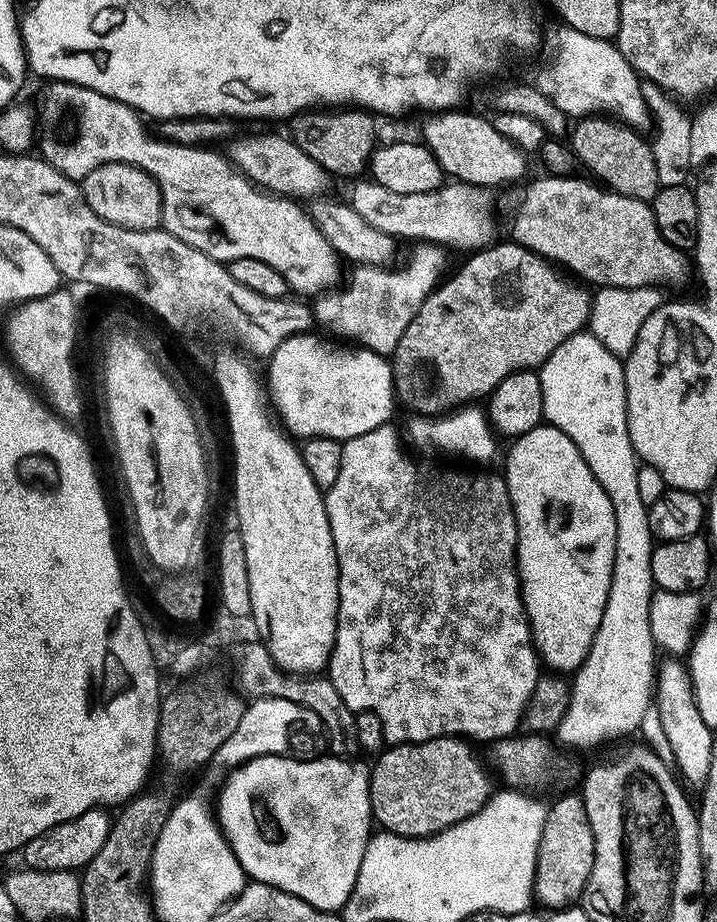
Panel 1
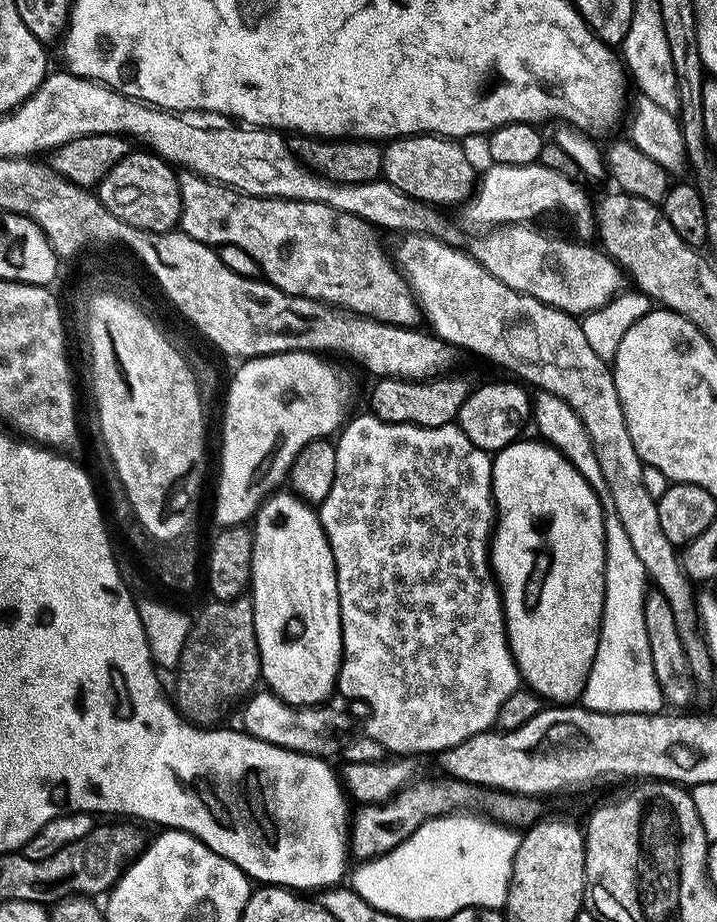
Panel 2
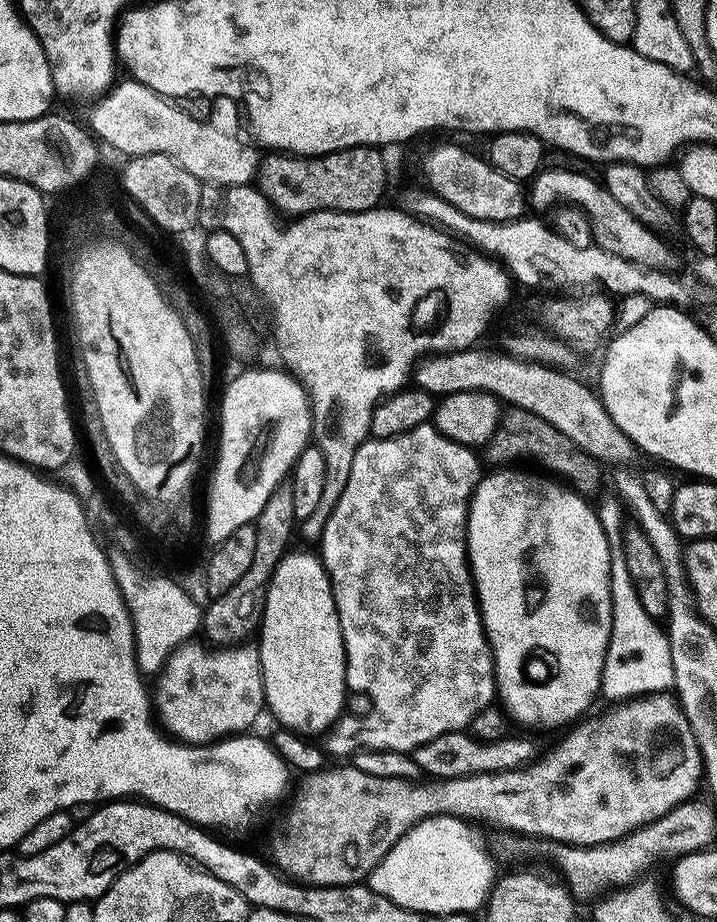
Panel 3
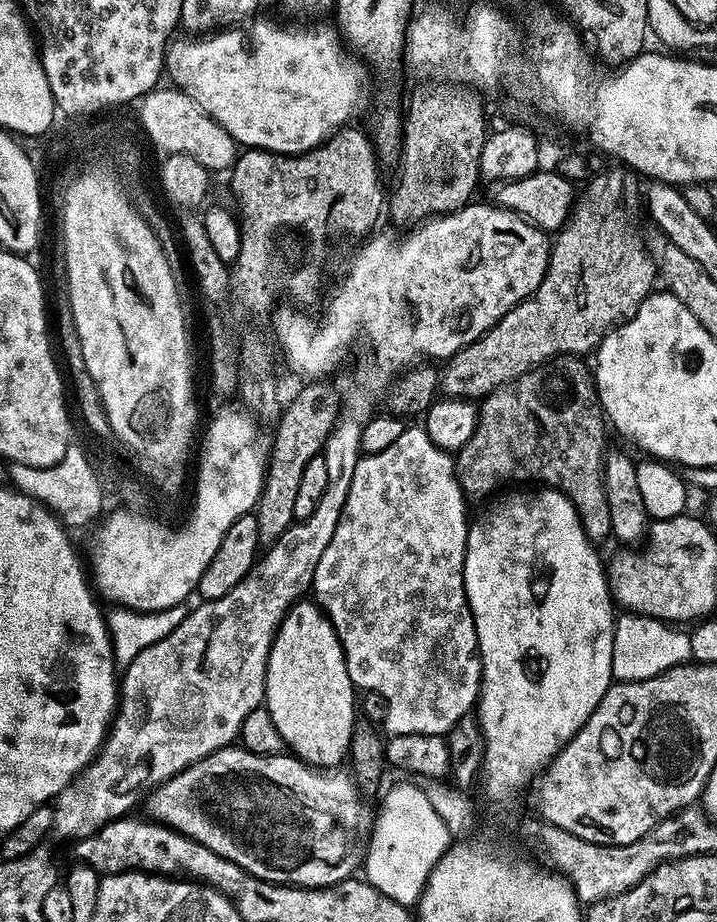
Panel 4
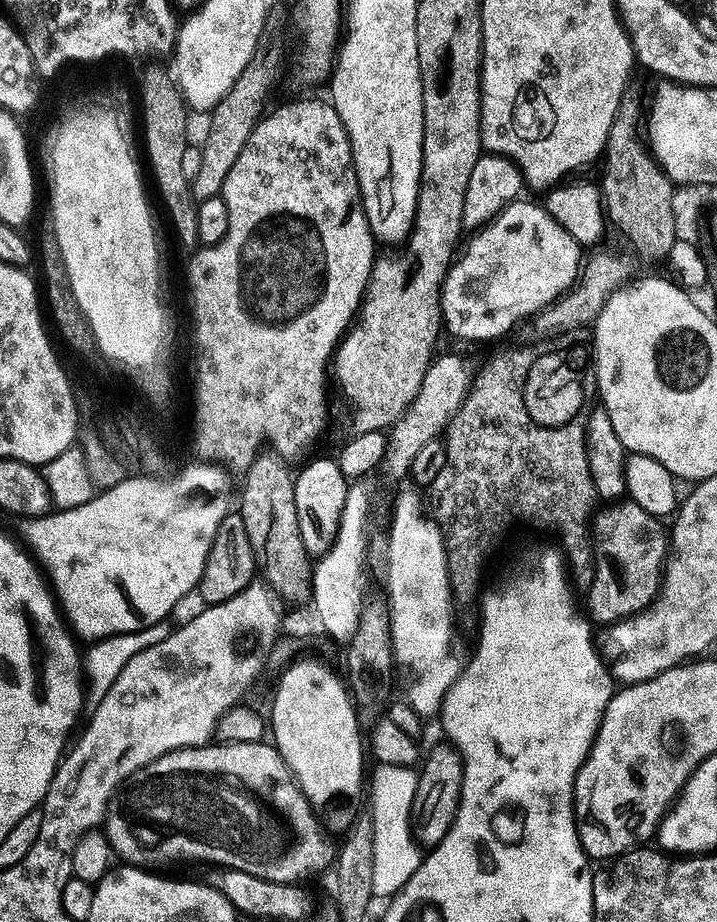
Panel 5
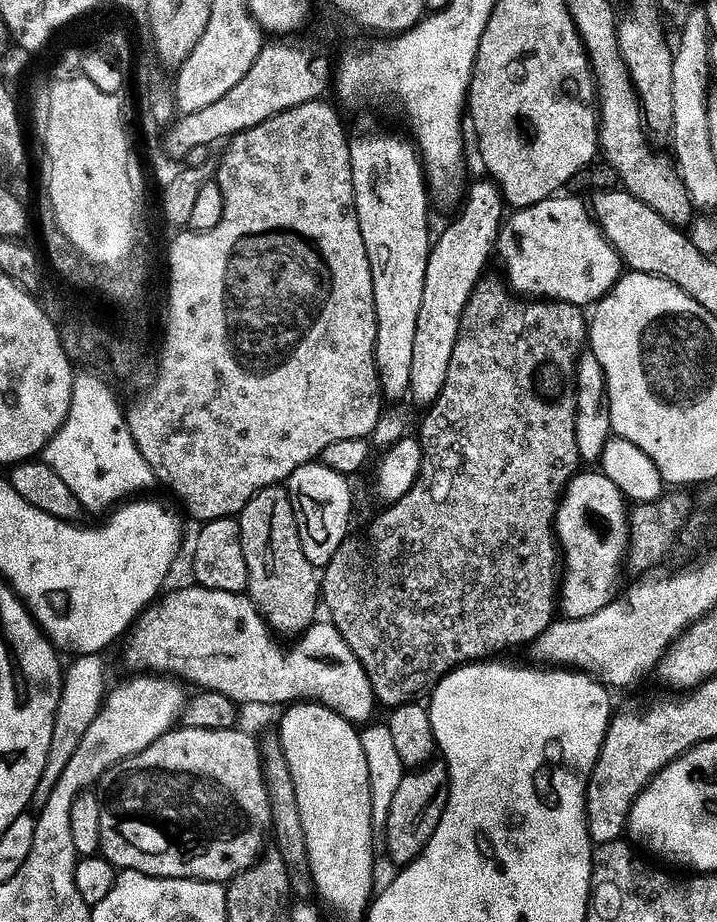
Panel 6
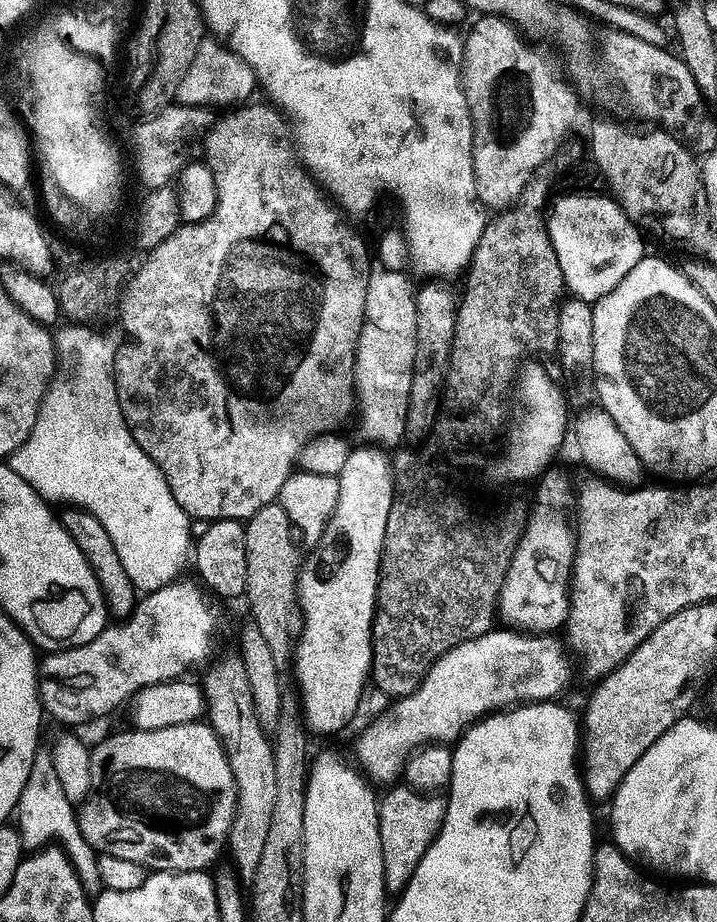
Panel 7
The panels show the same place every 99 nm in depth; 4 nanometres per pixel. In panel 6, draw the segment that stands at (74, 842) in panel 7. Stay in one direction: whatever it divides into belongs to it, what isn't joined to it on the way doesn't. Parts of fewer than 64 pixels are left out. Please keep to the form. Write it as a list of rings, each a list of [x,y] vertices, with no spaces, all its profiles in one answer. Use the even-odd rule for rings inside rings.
[[[103,655],[98,656],[78,656],[75,657],[71,662],[72,665],[67,665],[66,671],[64,673],[64,688],[60,692],[60,705],[58,706],[58,710],[56,711],[56,717],[54,718],[54,738],[50,738],[50,758],[46,762],[46,770],[42,774],[42,782],[38,786],[38,790],[36,791],[36,800],[40,802],[44,802],[47,800],[49,794],[54,790],[54,786],[58,782],[58,778],[62,778],[62,770],[66,770],[66,766],[70,766],[70,758],[74,758],[74,750],[78,750],[78,746],[82,746],[82,738],[86,738],[86,733],[90,731],[90,726],[94,726],[94,718],[98,718],[98,714],[100,713],[100,707],[104,705],[104,701],[106,699],[106,687],[104,688],[104,659]]]

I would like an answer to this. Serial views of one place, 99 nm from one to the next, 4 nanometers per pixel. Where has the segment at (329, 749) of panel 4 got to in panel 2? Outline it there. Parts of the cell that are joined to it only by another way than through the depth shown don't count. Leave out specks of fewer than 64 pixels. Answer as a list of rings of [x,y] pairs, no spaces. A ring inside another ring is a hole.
[[[284,490],[271,500],[265,499],[261,503],[260,511],[254,517],[256,532],[250,536],[250,551],[252,553],[252,582],[250,585],[250,599],[254,606],[254,626],[258,634],[258,646],[260,647],[260,671],[263,683],[267,691],[277,696],[282,702],[286,702],[292,708],[301,710],[316,710],[331,698],[332,692],[337,691],[340,683],[340,667],[344,661],[344,635],[342,634],[342,614],[340,613],[340,595],[338,594],[338,574],[334,562],[334,550],[328,541],[326,530],[322,526],[317,509],[309,506],[291,491]]]

